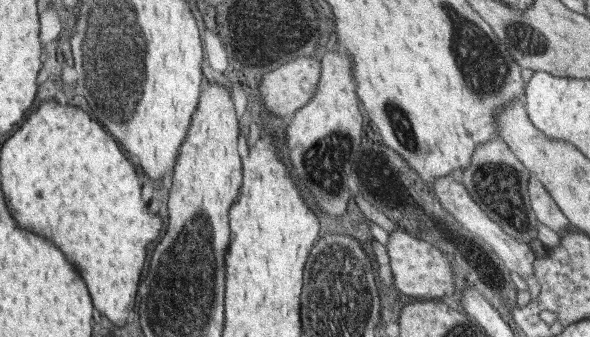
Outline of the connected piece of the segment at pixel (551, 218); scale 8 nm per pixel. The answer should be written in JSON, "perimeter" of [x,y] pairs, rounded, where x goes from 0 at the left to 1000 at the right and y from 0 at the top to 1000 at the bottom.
{"perimeter":[[[903,519],[895,537],[895,570],[900,617],[903,617],[910,653],[946,697],[958,694],[969,680],[964,650],[958,644],[941,593],[931,579],[919,537]]]}

